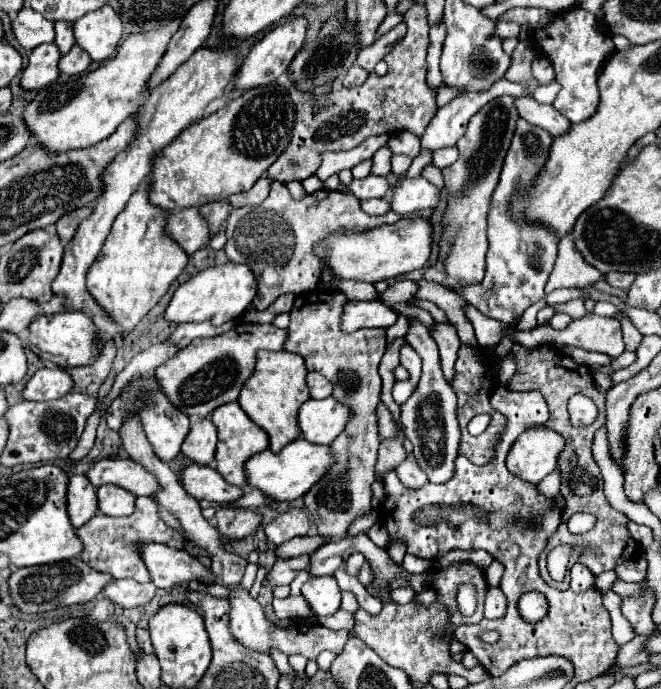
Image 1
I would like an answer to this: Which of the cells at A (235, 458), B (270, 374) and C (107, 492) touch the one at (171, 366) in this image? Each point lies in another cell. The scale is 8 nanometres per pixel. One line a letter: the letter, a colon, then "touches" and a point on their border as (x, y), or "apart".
A: touches (223, 404)
B: touches (255, 367)
C: apart

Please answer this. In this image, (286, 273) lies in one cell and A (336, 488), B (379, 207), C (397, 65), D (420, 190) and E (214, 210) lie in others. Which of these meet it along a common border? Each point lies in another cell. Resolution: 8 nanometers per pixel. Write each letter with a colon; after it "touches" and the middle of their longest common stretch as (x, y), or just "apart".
A: touches (307, 291)
B: touches (370, 214)
C: touches (279, 181)
D: touches (396, 213)
E: touches (228, 216)

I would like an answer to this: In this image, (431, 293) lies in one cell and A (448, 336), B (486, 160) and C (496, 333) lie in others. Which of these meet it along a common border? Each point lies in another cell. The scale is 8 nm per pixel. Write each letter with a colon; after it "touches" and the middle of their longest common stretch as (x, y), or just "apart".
A: touches (456, 332)
B: touches (441, 285)
C: touches (472, 325)

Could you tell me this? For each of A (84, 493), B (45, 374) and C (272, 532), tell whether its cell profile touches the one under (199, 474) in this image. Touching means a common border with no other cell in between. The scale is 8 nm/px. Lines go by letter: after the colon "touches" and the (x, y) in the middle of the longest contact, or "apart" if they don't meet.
A: apart
B: apart
C: apart

